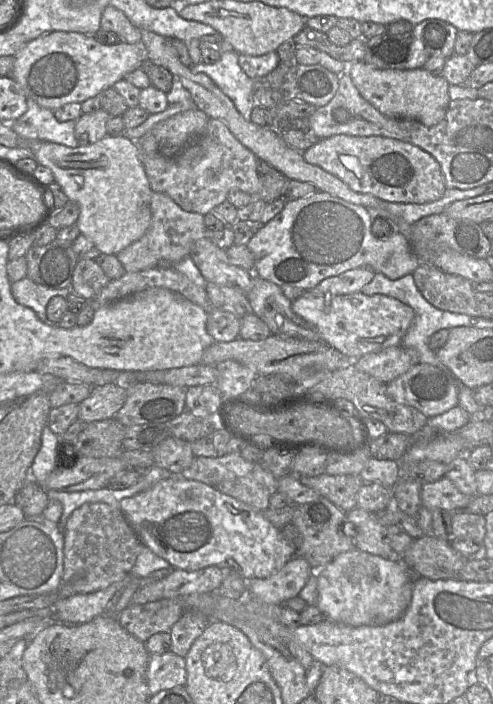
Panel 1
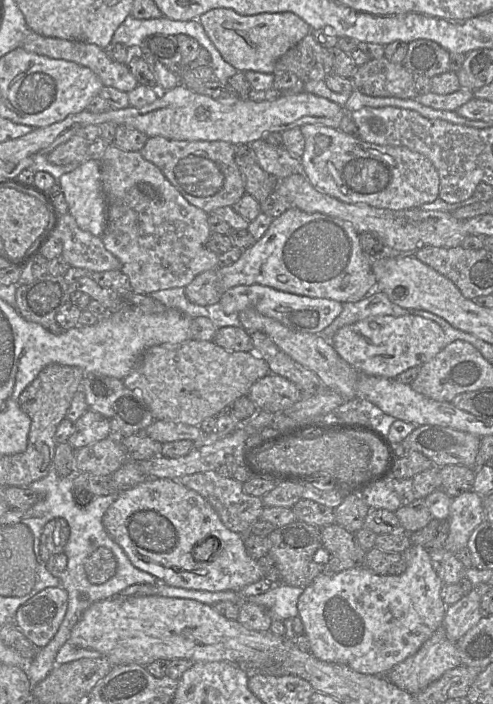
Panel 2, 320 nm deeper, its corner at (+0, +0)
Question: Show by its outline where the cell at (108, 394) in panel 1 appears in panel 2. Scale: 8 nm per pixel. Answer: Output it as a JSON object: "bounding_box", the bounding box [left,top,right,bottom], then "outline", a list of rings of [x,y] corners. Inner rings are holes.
{"bounding_box":[68,409,111,450],"outline":[[[87,409],[87,411],[75,421],[73,432],[68,442],[76,450],[109,436],[111,436],[109,420],[100,413]]]}

